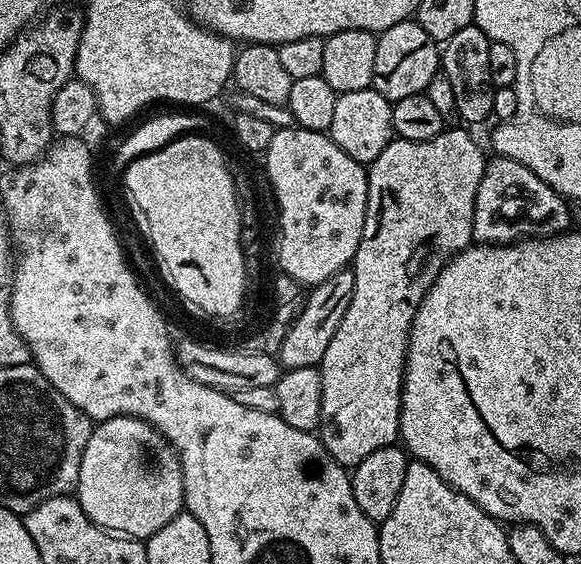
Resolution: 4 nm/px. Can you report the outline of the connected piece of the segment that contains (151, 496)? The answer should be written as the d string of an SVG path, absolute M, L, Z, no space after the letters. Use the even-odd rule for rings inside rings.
M114 417L98 422L85 443L85 455L81 455L81 471L77 486L79 506L93 523L116 535L146 539L153 536L169 519L184 512L183 468L179 454L148 421L136 417Z

